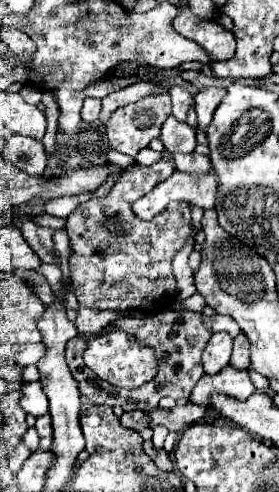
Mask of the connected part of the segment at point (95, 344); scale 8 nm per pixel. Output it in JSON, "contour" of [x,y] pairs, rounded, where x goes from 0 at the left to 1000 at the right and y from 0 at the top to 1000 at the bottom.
{"contour":[[[366,673],[337,685],[315,685],[301,709],[301,738],[373,774],[444,791],[487,791],[530,774],[545,774],[566,758],[566,734],[545,717],[545,705],[502,701],[487,685],[444,673]]]}

